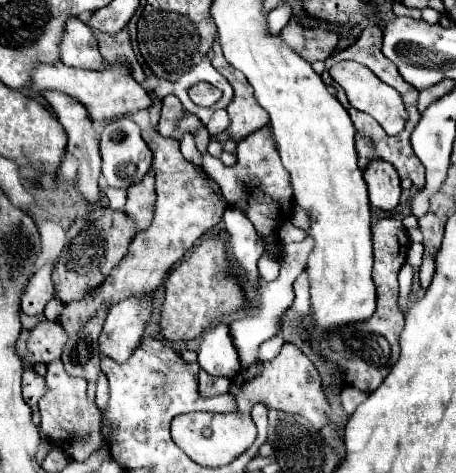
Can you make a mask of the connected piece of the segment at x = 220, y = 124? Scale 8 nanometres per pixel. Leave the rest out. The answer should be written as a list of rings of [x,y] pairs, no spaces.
[[[220,109],[220,111],[216,111],[216,113],[212,115],[212,119],[210,119],[210,123],[206,125],[206,129],[208,129],[210,135],[218,135],[218,133],[226,131],[228,125],[230,125],[230,117],[228,117],[226,109]]]

